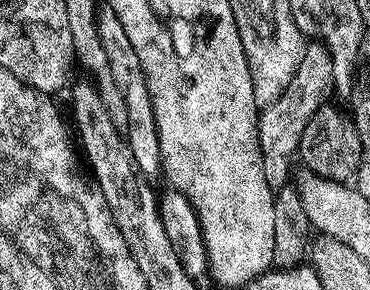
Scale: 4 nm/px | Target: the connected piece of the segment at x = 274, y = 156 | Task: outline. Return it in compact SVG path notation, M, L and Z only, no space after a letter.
M307 47L302 53L302 61L284 94L276 98L267 108L261 109L258 117L258 141L262 155L262 169L264 178L270 183L271 189L277 190L287 183L290 174L290 159L295 159L298 143L304 134L304 126L316 114L316 110L323 107L322 91L328 84L328 56L322 48Z

